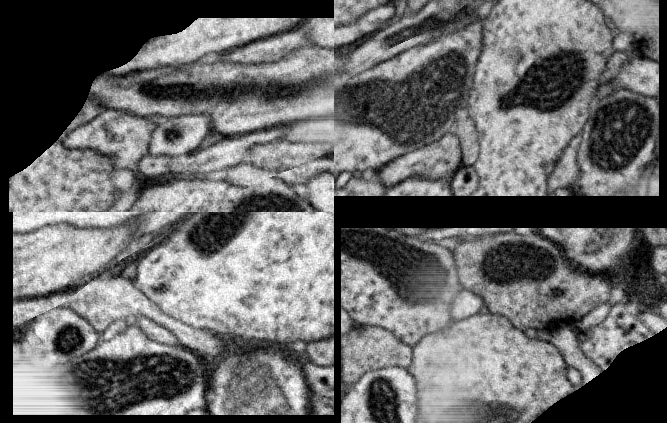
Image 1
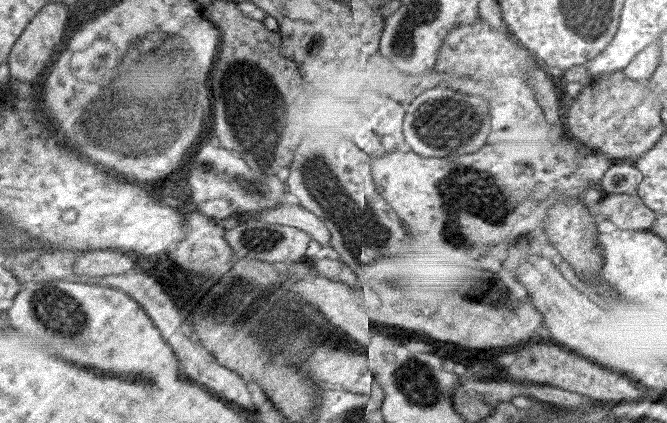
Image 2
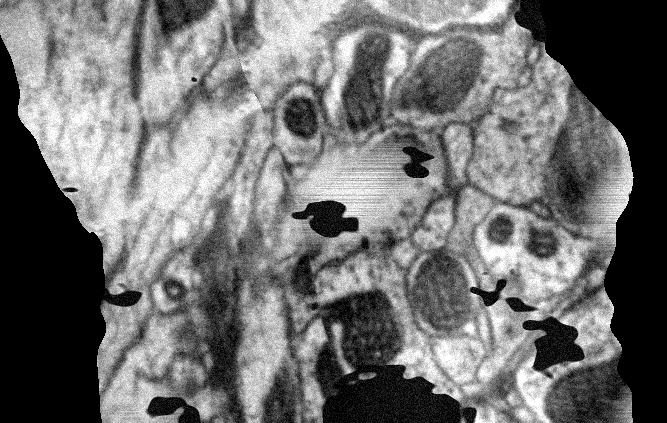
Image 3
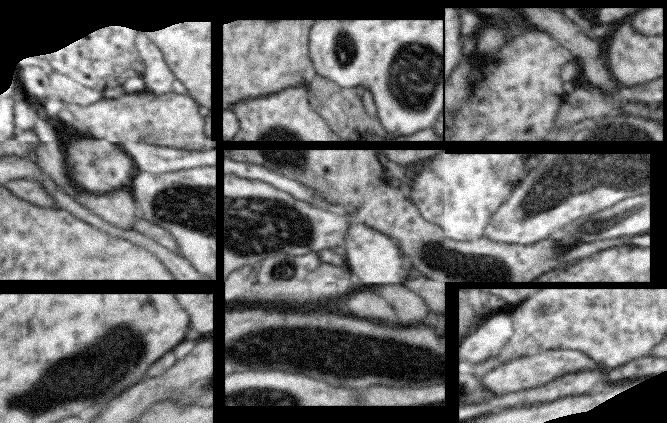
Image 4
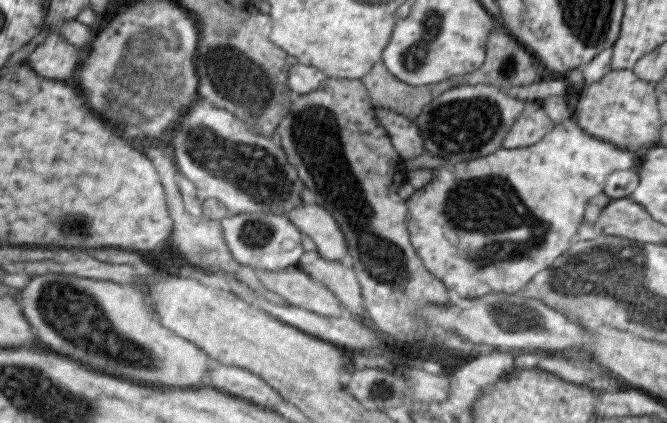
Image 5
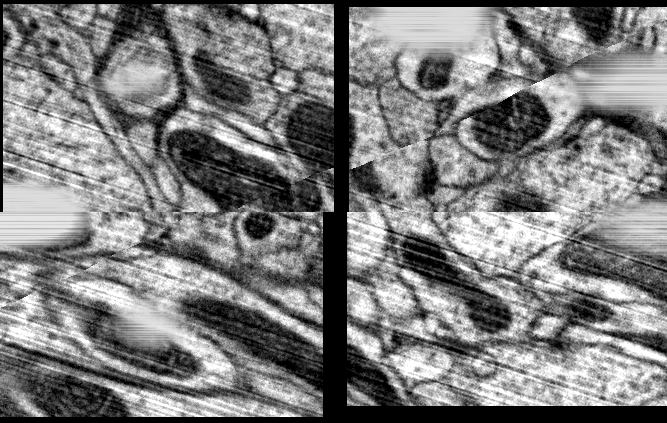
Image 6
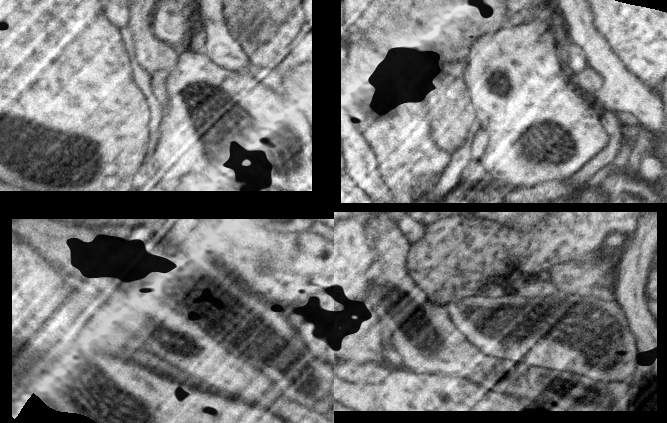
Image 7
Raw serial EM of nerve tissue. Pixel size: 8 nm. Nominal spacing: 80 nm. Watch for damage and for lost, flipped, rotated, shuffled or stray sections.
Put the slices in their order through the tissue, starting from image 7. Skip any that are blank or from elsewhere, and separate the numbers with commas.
7, 4, 6, 1, 5, 3, 2

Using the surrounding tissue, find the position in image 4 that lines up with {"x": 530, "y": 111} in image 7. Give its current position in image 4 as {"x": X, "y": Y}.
{"x": 386, "y": 50}

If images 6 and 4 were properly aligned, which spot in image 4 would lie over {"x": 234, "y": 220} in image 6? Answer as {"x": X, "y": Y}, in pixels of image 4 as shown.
{"x": 257, "y": 276}

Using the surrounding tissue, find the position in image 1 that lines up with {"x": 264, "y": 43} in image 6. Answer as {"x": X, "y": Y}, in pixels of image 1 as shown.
{"x": 512, "y": 320}

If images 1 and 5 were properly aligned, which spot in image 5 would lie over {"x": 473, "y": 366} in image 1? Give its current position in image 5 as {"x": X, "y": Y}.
{"x": 333, "y": 22}

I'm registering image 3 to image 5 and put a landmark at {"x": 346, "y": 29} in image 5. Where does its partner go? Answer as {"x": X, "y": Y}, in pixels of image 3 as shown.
{"x": 517, "y": 167}

